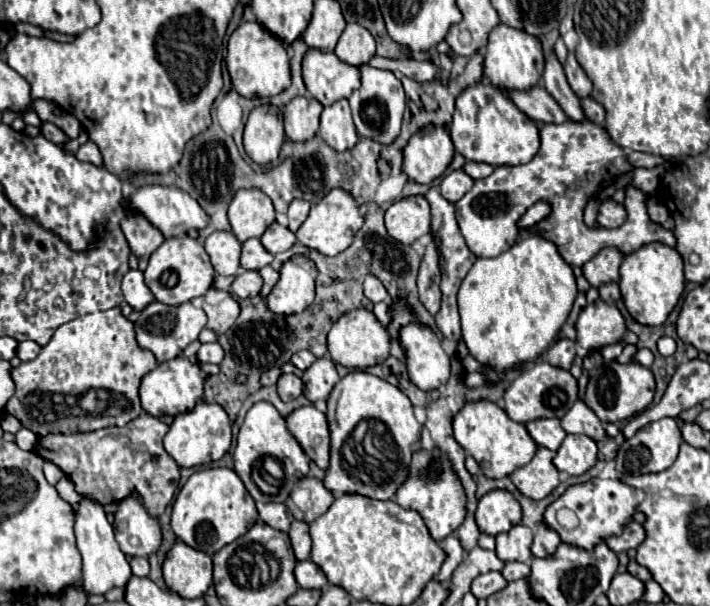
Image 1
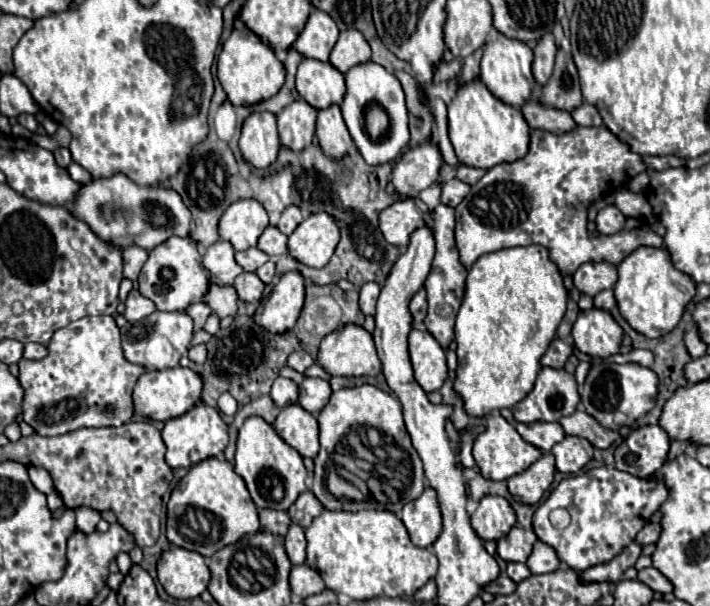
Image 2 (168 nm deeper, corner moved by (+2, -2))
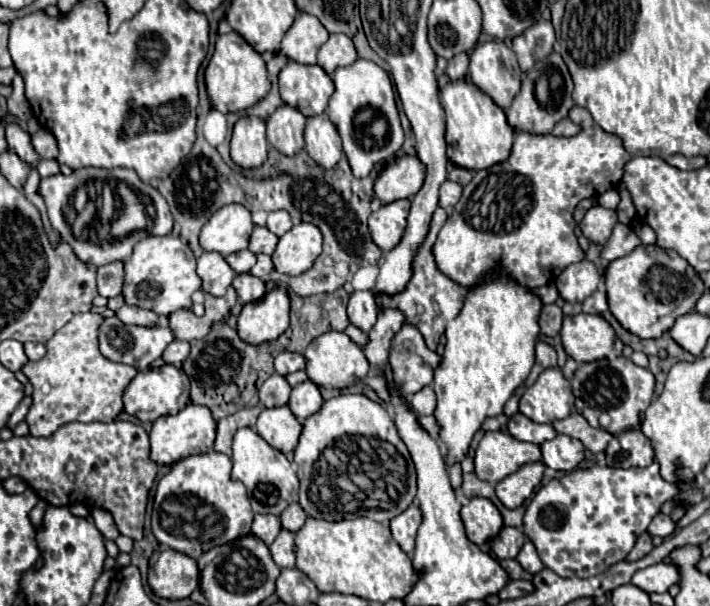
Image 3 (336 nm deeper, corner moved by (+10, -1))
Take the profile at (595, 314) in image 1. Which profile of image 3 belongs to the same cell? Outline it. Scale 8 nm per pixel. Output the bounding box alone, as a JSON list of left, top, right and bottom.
[561,313,615,363]

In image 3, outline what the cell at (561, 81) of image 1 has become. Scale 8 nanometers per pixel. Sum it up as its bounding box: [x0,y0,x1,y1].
[513,19,555,71]

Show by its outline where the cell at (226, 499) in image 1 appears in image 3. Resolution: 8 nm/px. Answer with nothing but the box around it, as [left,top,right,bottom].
[151,451,251,559]

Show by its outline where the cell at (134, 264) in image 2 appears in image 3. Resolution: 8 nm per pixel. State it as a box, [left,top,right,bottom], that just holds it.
[97,263,123,297]

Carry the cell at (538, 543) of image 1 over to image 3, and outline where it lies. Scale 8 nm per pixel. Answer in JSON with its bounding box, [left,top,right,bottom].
[517,541,543,575]

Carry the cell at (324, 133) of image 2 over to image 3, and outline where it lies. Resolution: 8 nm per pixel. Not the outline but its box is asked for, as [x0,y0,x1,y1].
[305,113,341,167]

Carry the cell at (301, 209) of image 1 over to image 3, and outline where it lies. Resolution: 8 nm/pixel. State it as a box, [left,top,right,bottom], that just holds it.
[267,211,293,237]

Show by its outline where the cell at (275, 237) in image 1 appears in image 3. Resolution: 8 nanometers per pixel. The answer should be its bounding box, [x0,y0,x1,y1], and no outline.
[249,227,279,255]

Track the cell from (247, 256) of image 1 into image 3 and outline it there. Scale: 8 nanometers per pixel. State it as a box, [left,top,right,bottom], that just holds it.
[225,249,255,273]

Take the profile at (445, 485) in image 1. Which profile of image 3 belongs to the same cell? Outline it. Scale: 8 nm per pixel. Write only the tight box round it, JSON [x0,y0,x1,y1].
[391,503,421,553]

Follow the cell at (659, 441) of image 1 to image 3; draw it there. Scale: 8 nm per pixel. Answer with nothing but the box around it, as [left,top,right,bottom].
[605,431,653,467]

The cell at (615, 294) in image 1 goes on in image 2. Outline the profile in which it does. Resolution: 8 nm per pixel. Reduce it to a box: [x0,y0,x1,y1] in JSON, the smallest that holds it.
[595,290,615,310]

